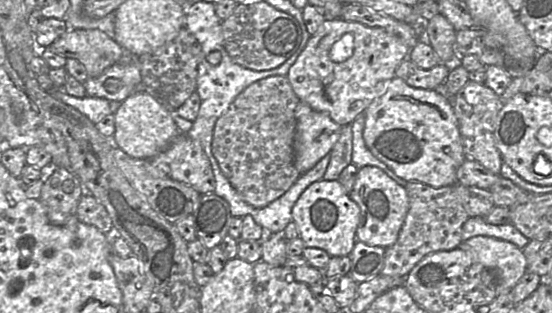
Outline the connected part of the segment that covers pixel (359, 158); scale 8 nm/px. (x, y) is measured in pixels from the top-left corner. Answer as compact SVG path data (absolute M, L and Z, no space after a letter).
M359 115L351 124L352 129L352 164L358 169L364 166L375 166L380 168L387 176L397 184L405 187L407 181L398 177L386 164L376 158L366 146L363 138L365 126L364 115Z

